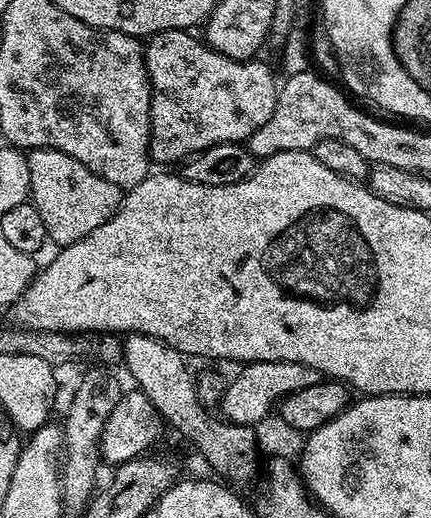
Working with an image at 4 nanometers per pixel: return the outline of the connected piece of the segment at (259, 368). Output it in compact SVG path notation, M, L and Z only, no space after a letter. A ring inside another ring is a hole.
M250 362L240 367L241 375L234 382L230 381L225 387L225 395L221 397L220 413L228 421L235 423L237 426L256 427L257 422L261 422L269 413L274 413L275 407L280 404L287 396L295 392L303 392L303 388L311 388L311 384L319 384L323 381L323 375L315 368L307 364L298 362Z

